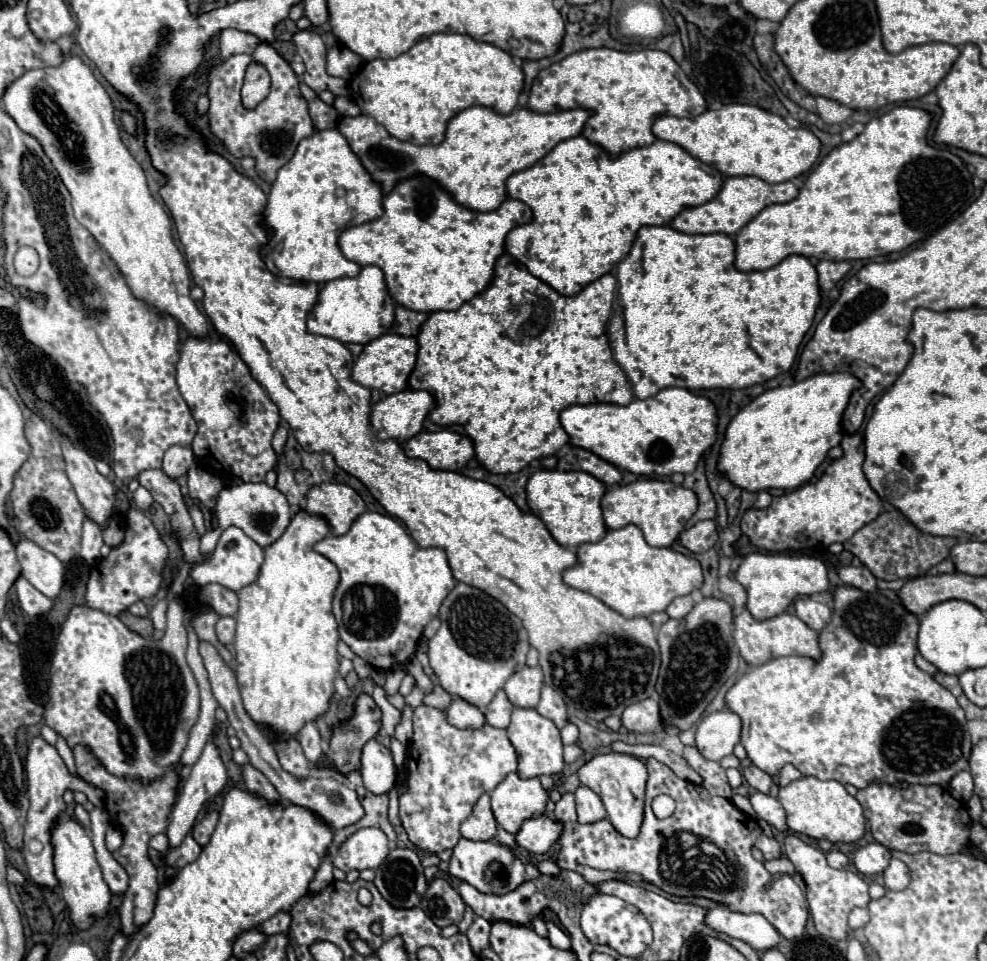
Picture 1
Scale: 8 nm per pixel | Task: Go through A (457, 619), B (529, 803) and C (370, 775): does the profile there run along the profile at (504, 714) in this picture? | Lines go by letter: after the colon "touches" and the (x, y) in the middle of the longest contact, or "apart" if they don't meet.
A: touches (492, 699)
B: apart
C: apart

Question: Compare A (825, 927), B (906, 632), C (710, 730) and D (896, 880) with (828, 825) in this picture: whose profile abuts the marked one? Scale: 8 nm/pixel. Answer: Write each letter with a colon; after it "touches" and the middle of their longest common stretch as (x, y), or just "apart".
A: touches (795, 833)
B: touches (824, 779)
C: apart
D: apart

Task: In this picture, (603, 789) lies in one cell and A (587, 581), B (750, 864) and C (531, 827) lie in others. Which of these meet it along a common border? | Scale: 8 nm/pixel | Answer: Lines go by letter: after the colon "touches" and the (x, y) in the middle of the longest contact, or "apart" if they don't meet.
A: apart
B: touches (643, 810)
C: apart

